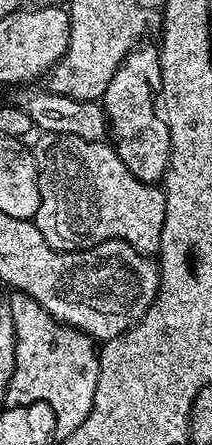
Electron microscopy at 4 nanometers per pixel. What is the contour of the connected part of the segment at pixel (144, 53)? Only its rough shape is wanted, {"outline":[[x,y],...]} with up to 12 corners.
{"outline":[[132,49],[103,98],[123,167],[157,183],[171,159],[161,54]]}

